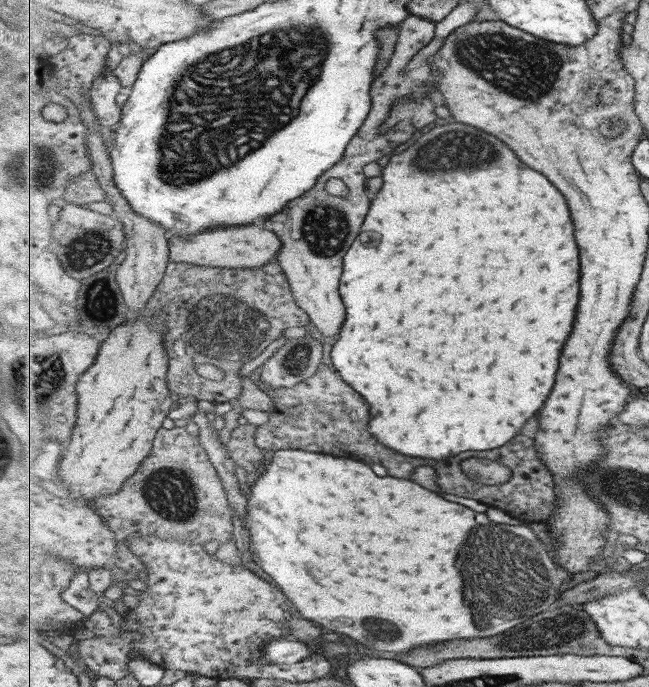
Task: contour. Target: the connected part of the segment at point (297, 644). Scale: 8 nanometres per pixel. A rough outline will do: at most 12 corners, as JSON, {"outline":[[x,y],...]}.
{"outline":[[291,638],[263,647],[266,664],[295,665],[312,654],[308,643]]}

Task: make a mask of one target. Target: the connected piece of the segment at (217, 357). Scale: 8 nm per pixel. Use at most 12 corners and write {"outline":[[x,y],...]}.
{"outline":[[171,261],[169,388],[233,401],[243,364],[306,327],[277,261]]}

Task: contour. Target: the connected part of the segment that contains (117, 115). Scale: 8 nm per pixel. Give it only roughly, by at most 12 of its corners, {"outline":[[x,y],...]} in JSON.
{"outline":[[113,71],[101,73],[88,100],[103,126],[121,122],[117,96],[123,88]]}

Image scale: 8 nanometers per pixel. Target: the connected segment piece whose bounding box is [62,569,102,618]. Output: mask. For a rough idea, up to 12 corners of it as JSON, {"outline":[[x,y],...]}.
{"outline":[[79,569],[64,600],[93,617],[102,596],[91,590],[90,573]]}

